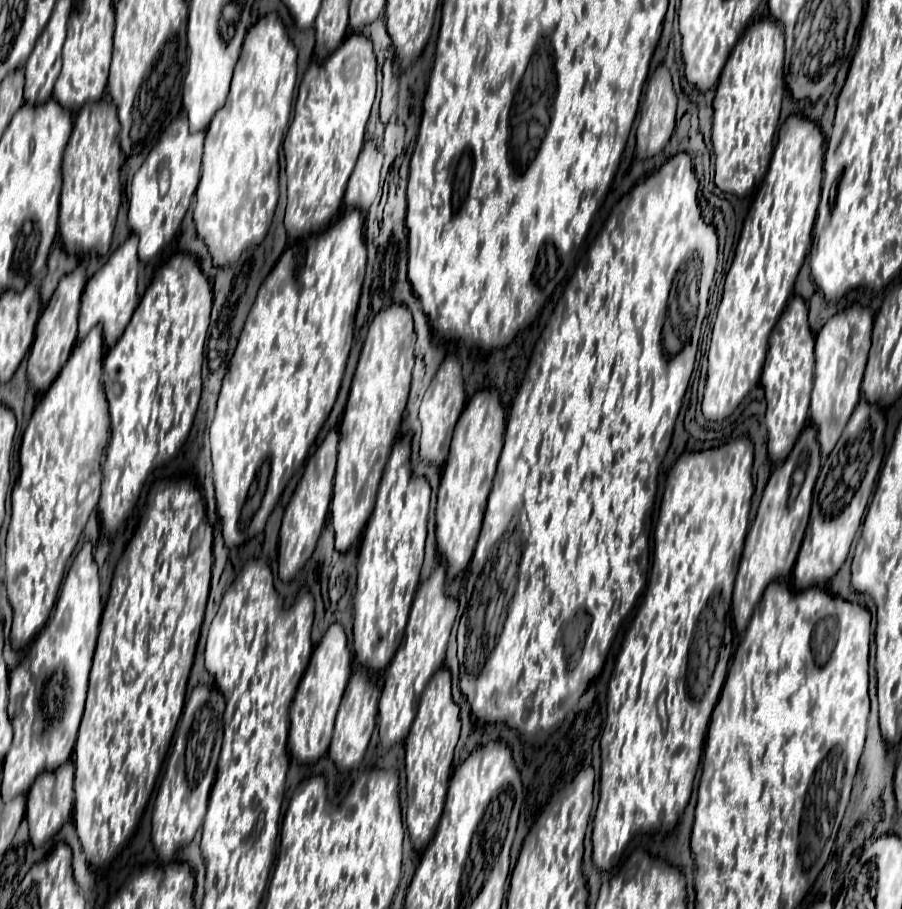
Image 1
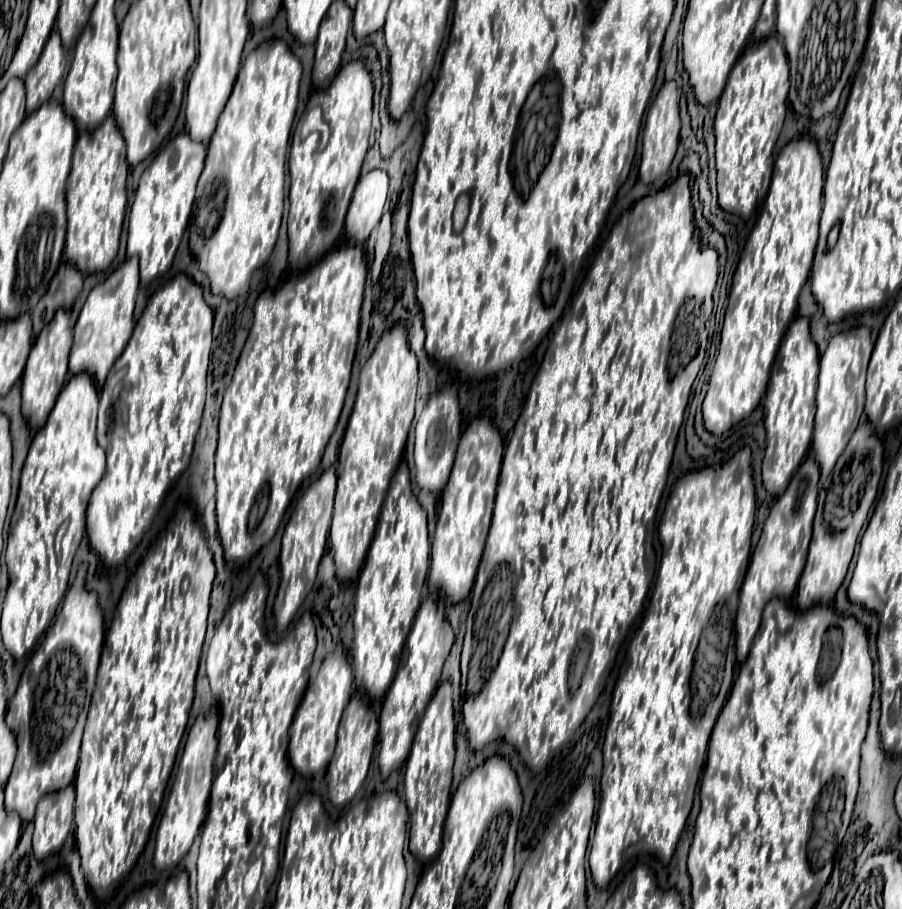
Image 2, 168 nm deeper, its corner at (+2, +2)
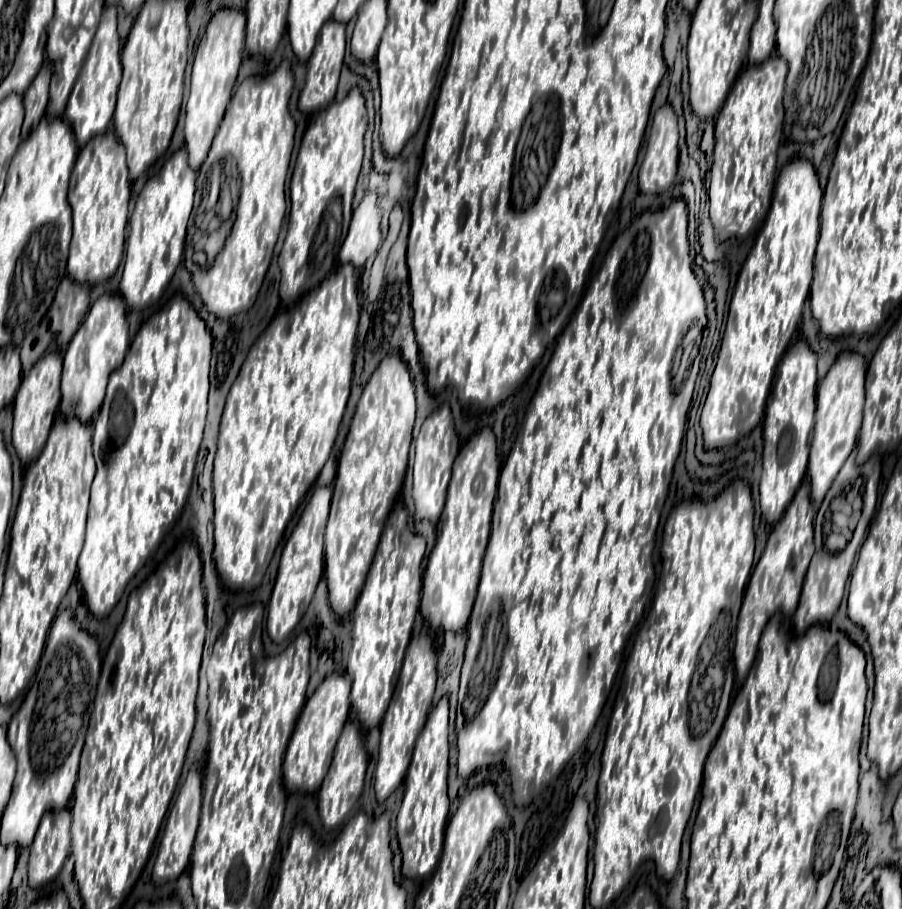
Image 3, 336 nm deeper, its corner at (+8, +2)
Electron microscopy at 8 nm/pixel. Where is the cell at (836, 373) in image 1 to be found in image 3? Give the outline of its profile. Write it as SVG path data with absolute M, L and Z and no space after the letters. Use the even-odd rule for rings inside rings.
M843 353L829 369L827 377L817 389L817 411L815 411L815 431L811 441L809 457L809 477L811 477L811 499L821 505L825 493L835 481L839 469L847 461L849 453L857 443L857 433L863 419L865 403L865 361L857 353ZM857 375L857 383L855 383Z

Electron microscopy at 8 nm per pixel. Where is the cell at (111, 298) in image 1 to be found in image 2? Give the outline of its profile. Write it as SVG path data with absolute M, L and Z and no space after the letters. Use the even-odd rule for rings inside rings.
M127 257L103 283L97 283L85 299L85 305L75 323L75 341L69 357L69 373L75 375L79 371L93 375L93 379L103 385L111 363L123 353L127 339L131 337L135 319L135 295L139 289L139 267L135 257Z

